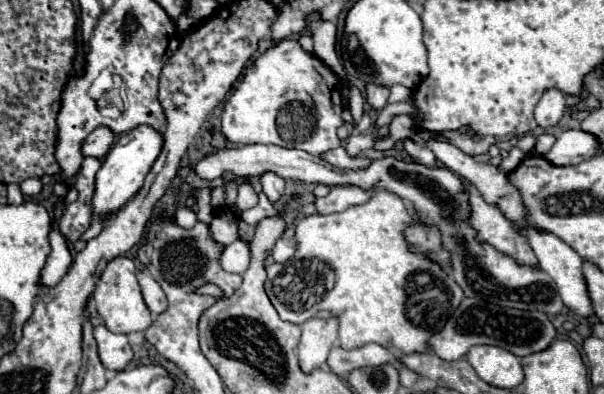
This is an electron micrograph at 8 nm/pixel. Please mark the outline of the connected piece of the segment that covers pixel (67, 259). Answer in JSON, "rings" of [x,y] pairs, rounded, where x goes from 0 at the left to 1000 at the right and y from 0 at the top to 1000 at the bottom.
{"rings":[[[93,574],[86,579],[83,619],[86,619],[86,645],[79,650],[79,665],[70,685],[73,726],[93,726],[93,716],[99,716],[106,706],[106,695],[113,690],[113,680],[119,670],[119,645],[113,629],[113,614]]]}

